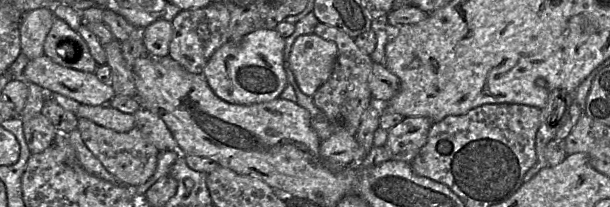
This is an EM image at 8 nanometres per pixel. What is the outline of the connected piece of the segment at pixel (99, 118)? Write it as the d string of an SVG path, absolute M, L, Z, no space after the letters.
M81 104L76 115L116 132L128 132L135 127L134 114L121 112L110 104L101 106Z

